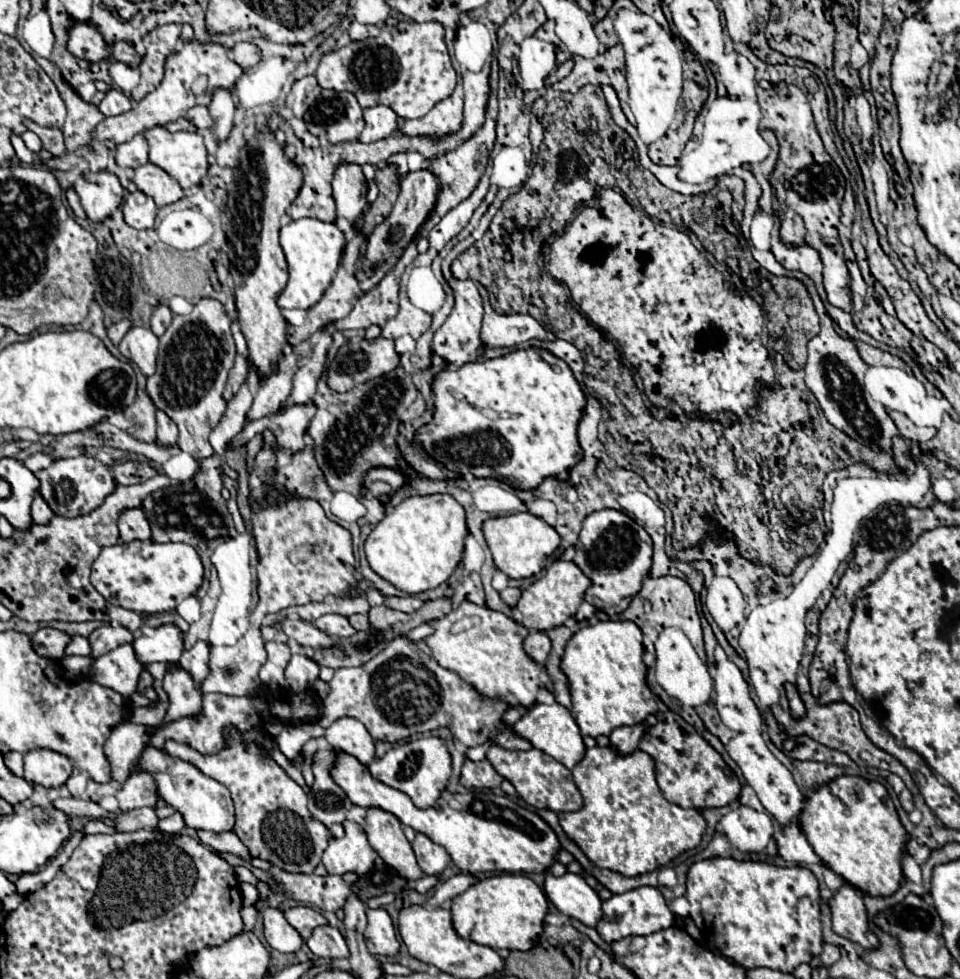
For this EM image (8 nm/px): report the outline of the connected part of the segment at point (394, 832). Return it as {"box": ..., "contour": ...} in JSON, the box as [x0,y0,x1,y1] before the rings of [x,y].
{"box":[365,808,423,880],"contour":[[[369,808],[367,818],[365,818],[365,832],[367,832],[369,842],[375,848],[375,852],[401,878],[405,878],[405,880],[423,878],[423,872],[417,866],[413,848],[403,834],[401,822],[393,814]]]}

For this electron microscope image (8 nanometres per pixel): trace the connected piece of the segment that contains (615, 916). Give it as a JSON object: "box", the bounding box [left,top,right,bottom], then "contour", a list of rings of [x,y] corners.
{"box":[597,886,679,942],"contour":[[[643,886],[643,888],[629,890],[625,894],[615,894],[609,900],[605,900],[603,918],[599,920],[597,932],[605,942],[615,942],[625,936],[645,936],[645,934],[653,934],[657,930],[665,930],[665,928],[671,928],[677,924],[679,924],[677,916],[667,906],[663,894],[657,888]]]}

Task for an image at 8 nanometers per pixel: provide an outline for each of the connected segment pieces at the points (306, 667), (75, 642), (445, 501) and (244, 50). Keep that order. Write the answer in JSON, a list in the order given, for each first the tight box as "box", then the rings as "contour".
[{"box":[285,654,319,692],"contour":[[[293,654],[285,668],[285,688],[289,692],[311,690],[313,680],[319,676],[319,666],[303,654]]]},{"box":[65,636,91,656],"contour":[[[71,636],[71,642],[67,644],[67,650],[65,650],[65,654],[69,656],[69,654],[79,654],[79,656],[87,656],[91,650],[89,650],[89,642],[87,642],[87,638],[83,638],[83,636]]]},{"box":[365,496,467,594],"contour":[[[411,496],[373,528],[365,540],[365,554],[381,578],[407,594],[419,594],[437,588],[457,570],[467,534],[465,510],[453,496]]]},{"box":[231,42,261,68],"contour":[[[249,42],[235,44],[233,50],[231,50],[231,56],[241,68],[253,68],[261,62],[261,50],[255,44],[249,44]]]}]

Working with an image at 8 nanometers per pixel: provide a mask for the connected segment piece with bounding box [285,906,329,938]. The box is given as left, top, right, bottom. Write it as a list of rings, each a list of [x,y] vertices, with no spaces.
[[[297,906],[297,908],[285,910],[285,918],[287,918],[287,922],[289,922],[299,934],[303,934],[303,938],[309,938],[311,932],[313,932],[317,926],[329,924],[327,918],[323,918],[321,912],[317,912],[317,910],[313,910],[313,908],[307,908],[307,906]]]

